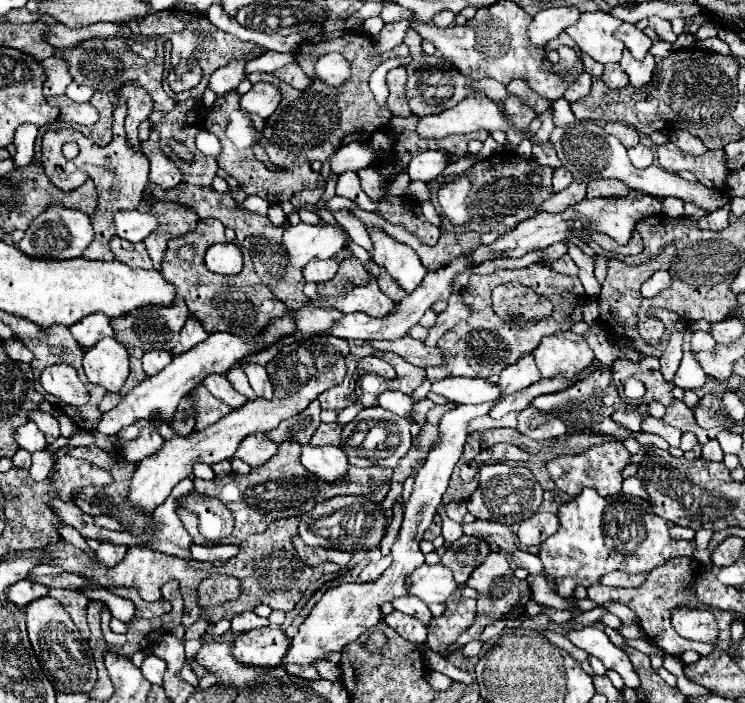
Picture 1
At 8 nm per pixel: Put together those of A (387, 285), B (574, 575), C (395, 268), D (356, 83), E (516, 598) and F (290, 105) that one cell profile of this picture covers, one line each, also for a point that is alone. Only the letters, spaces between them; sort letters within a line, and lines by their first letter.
A
B
C
D F
E

